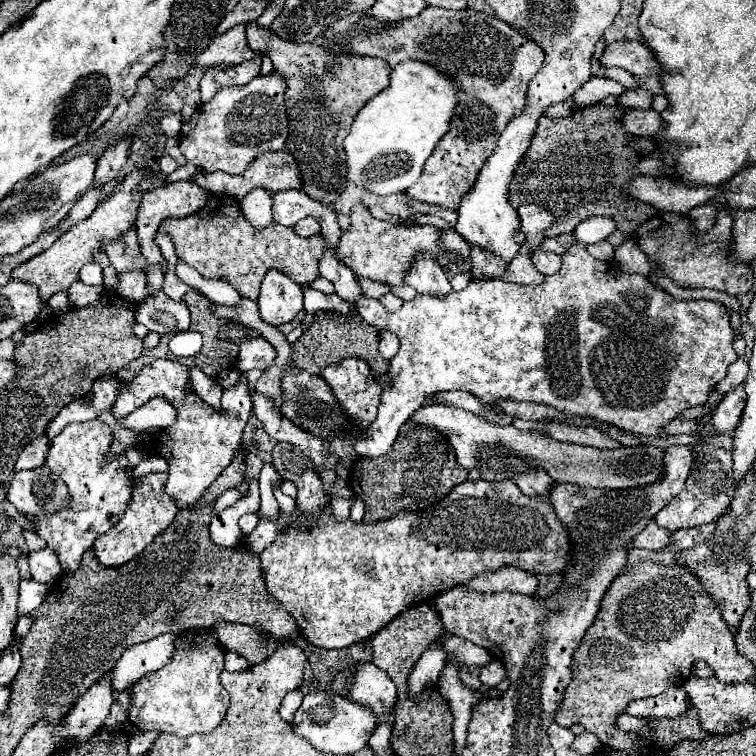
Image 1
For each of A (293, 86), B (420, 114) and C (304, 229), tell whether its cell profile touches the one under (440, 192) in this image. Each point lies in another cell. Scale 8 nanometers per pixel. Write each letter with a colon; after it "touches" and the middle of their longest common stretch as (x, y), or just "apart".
A: touches (370, 55)
B: touches (454, 109)
C: apart

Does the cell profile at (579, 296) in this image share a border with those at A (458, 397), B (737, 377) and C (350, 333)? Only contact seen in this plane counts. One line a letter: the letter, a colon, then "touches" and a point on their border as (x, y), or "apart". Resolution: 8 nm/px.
A: touches (463, 390)
B: touches (726, 371)
C: touches (366, 320)

